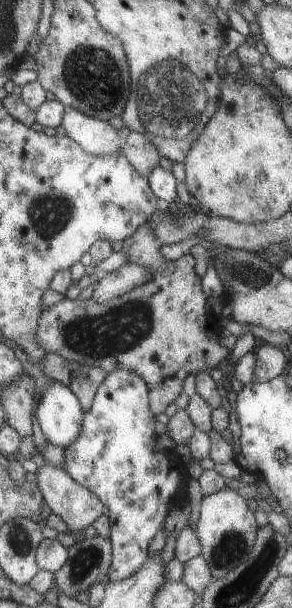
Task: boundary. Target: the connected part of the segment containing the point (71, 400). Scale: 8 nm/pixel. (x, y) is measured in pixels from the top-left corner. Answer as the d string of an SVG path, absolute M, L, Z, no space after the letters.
M49 380L38 394L35 418L48 443L62 449L80 430L83 412L74 393L62 383Z

